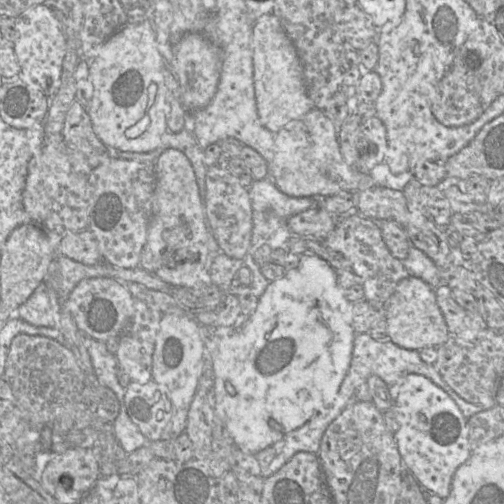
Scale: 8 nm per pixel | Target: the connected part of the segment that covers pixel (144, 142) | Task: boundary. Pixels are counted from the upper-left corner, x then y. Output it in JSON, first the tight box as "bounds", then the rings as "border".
{"bounds":[87,20,168,152],"border":[[[150,20],[140,24],[126,24],[118,32],[112,35],[101,47],[98,54],[89,62],[89,75],[93,87],[93,94],[87,107],[93,130],[98,138],[107,146],[121,151],[129,152],[150,152],[156,149],[161,143],[161,137],[168,131],[168,102],[166,99],[166,85],[164,83],[164,58],[157,47],[156,33]]]}

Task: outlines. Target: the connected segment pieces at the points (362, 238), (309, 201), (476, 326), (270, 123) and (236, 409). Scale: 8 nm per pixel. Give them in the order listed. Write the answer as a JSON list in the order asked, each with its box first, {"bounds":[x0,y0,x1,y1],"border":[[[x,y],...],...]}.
[{"bounds":[326,212,411,304],"border":[[[351,212],[340,218],[328,234],[326,244],[350,262],[350,269],[362,280],[364,299],[368,302],[386,304],[398,283],[406,276],[411,276],[407,274],[402,261],[394,257],[387,248],[378,222],[363,217],[358,212]]]},{"bounds":[248,179,321,252],"border":[[[270,179],[255,180],[248,189],[251,206],[253,231],[250,252],[266,244],[277,229],[287,226],[288,219],[318,206],[321,198],[292,197],[281,192]]]},{"bounds":[434,284,487,342],"border":[[[440,284],[434,291],[450,336],[474,342],[477,334],[487,327],[480,313],[461,307],[447,284]]]},{"bounds":[252,13,313,134],"border":[[[272,13],[259,16],[252,29],[254,66],[254,91],[257,112],[261,124],[276,134],[286,124],[302,118],[313,106],[302,73],[298,52],[283,28],[280,20]]]},{"bounds":[205,254,356,454],"border":[[[304,254],[300,256],[300,262],[296,269],[289,270],[282,278],[269,282],[265,292],[259,297],[255,311],[240,329],[236,329],[229,336],[219,337],[210,333],[209,328],[209,337],[205,338],[206,352],[212,360],[213,367],[214,415],[224,423],[235,446],[251,454],[256,454],[281,441],[286,434],[301,428],[315,414],[330,408],[349,370],[352,359],[353,342],[356,335],[352,327],[353,303],[345,297],[342,289],[338,285],[337,270],[326,260],[315,254]]]}]

